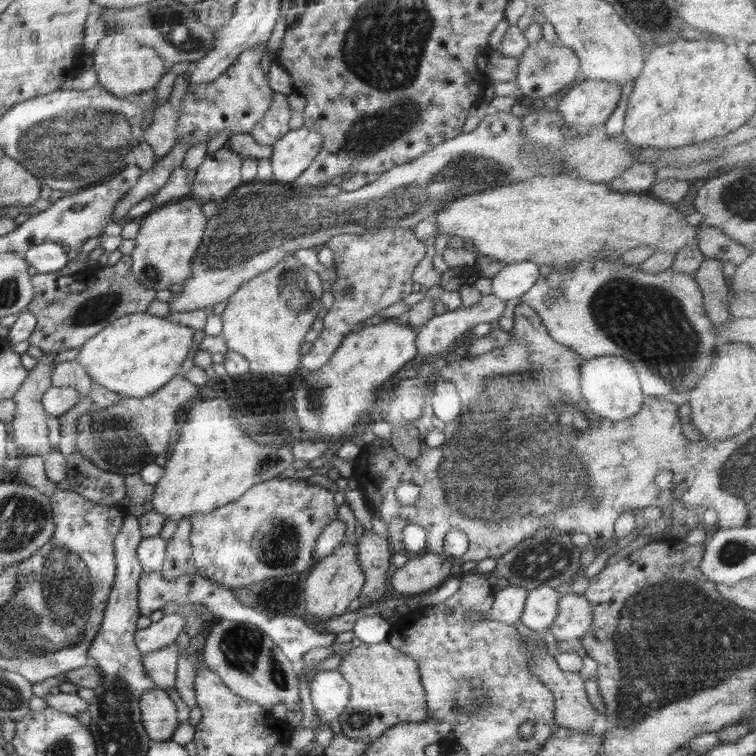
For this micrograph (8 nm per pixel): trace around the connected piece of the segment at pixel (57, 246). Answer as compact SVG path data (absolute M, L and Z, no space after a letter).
M42 242L22 254L23 260L39 273L54 273L68 264L67 249L60 243Z

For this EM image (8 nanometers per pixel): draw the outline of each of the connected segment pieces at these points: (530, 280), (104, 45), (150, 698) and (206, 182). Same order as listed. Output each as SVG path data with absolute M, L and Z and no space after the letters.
M533 261L514 262L504 266L492 279L492 295L507 301L523 294L538 280L540 271Z
M117 29L100 40L92 57L101 87L118 98L130 97L153 89L166 73L165 60L154 50L154 47L143 45L137 38L132 38Z
M155 687L146 691L139 708L143 728L152 743L172 739L180 723L176 718L177 706L164 690Z
M226 146L207 153L195 171L190 192L192 199L204 203L228 196L232 190L242 186L242 166L244 159Z

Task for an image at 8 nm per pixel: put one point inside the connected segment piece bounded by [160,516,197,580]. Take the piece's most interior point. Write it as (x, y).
(178, 560)

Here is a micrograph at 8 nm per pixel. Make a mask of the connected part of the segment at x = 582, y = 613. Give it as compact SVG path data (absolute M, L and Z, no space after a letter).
M567 592L557 604L557 615L550 624L555 640L579 641L590 626L593 612L585 595Z

